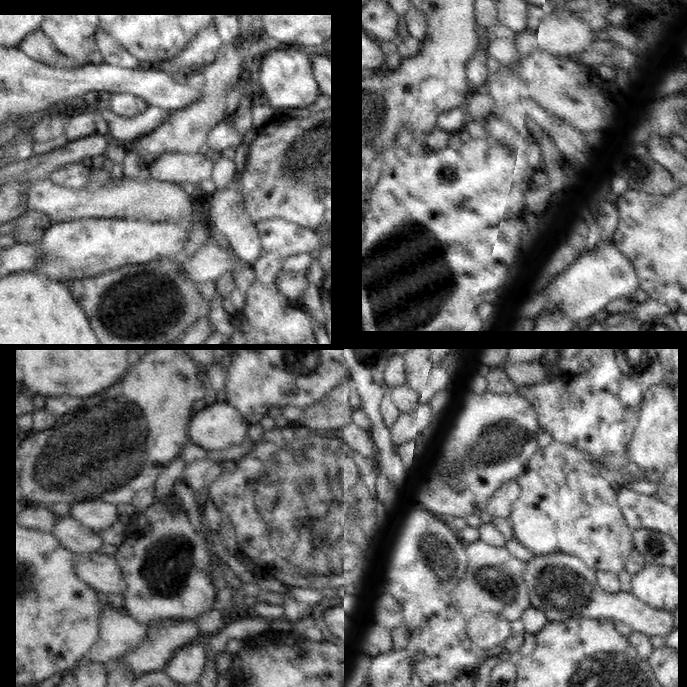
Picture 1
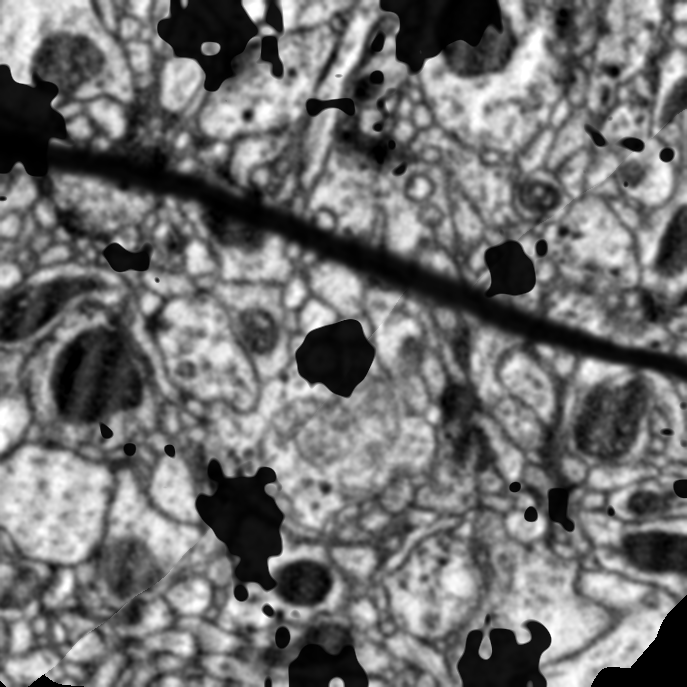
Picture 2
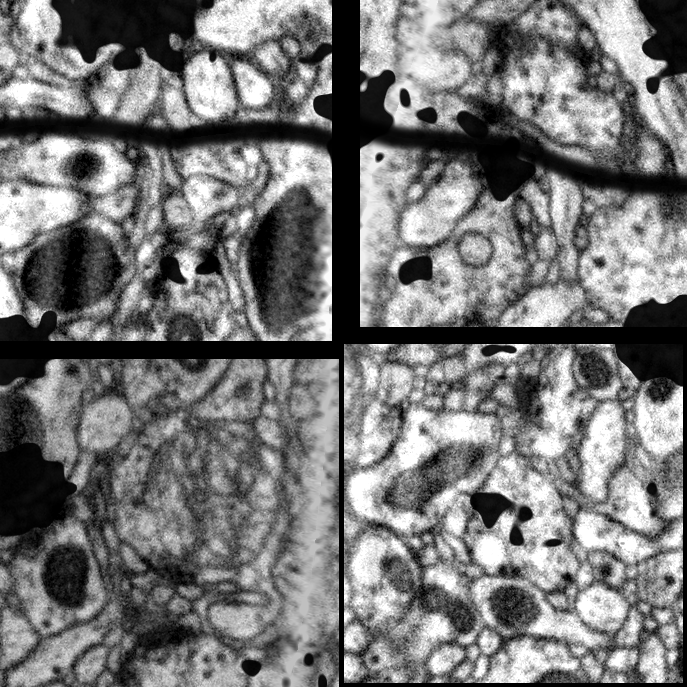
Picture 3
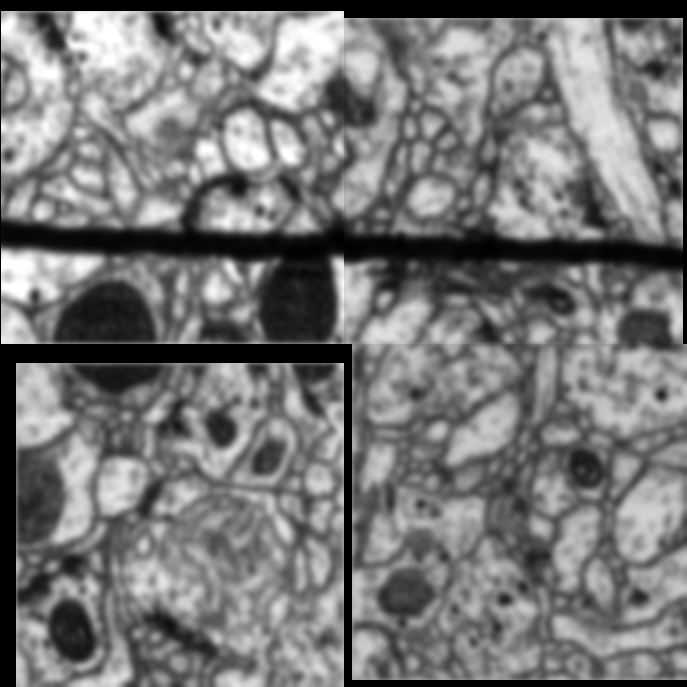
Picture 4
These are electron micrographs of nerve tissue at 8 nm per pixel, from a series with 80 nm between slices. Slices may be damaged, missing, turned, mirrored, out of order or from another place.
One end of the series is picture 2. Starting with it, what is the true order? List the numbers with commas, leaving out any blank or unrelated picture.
2, 4, 3, 1

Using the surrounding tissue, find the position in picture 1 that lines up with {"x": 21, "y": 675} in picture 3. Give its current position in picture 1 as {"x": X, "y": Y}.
{"x": 117, "y": 664}

